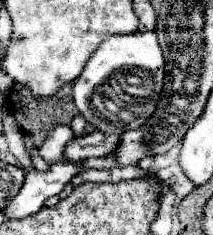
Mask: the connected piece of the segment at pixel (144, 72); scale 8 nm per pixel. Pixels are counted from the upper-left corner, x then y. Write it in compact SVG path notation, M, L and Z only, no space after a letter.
M153 31L113 35L101 43L101 47L83 67L81 75L75 79L73 101L85 121L91 123L97 131L121 135L127 129L139 129L149 119L163 89L163 75L165 59Z

